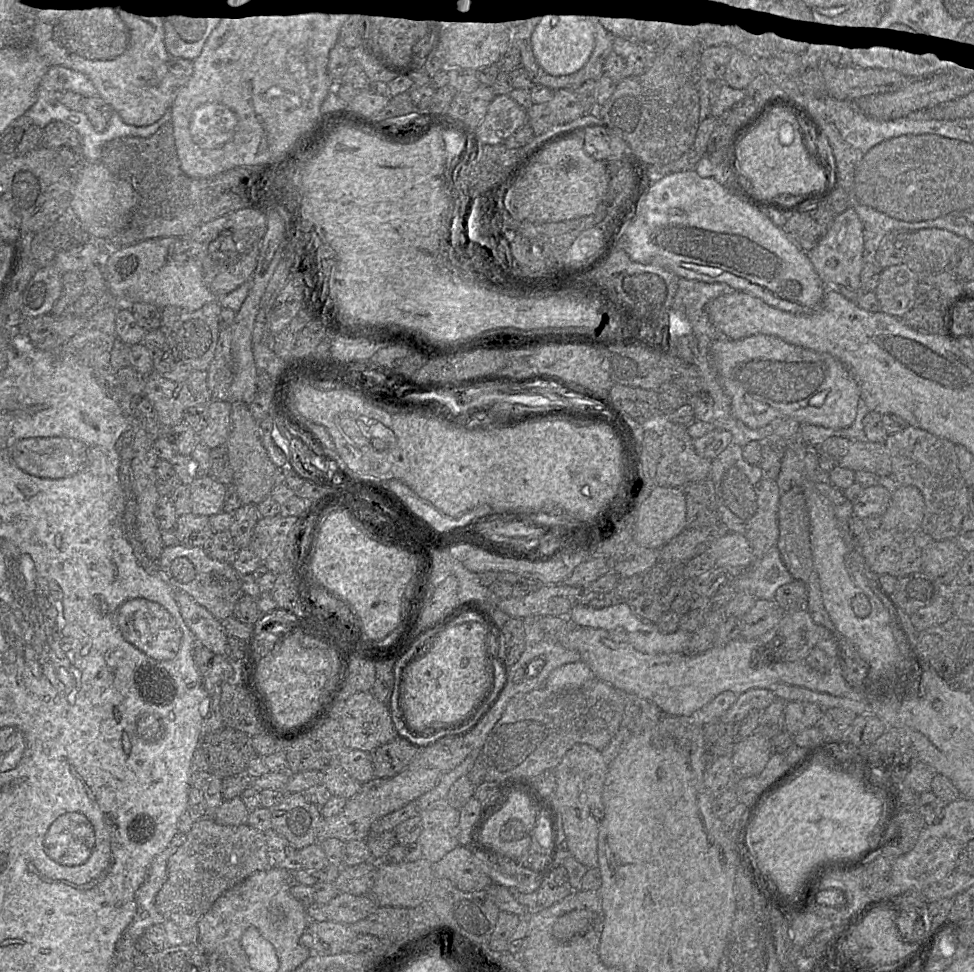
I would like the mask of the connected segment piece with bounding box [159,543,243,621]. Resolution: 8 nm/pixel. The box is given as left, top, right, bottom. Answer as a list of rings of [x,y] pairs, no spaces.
[[[177,543],[163,548],[159,566],[162,574],[174,589],[182,590],[190,595],[216,619],[223,621],[234,616],[235,605],[243,595],[243,591],[241,576],[232,564],[212,558],[205,547],[184,546]]]

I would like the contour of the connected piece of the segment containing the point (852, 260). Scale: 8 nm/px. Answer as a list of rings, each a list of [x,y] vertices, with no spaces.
[[[852,207],[835,216],[825,236],[807,254],[826,285],[841,285],[852,291],[862,291],[860,274],[868,257],[864,247],[863,224]]]

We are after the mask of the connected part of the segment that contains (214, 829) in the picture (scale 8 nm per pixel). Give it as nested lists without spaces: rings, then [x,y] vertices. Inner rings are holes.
[[[211,816],[198,820],[186,834],[185,841],[170,857],[167,864],[167,878],[156,896],[156,909],[166,921],[177,925],[183,944],[198,944],[198,922],[209,911],[215,901],[227,890],[239,884],[252,874],[266,870],[271,865],[265,834],[248,824],[224,826]]]

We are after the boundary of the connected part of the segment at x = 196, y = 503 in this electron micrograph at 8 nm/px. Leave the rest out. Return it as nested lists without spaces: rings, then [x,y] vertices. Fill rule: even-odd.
[[[209,475],[195,479],[189,486],[191,513],[212,517],[223,511],[226,485]]]

